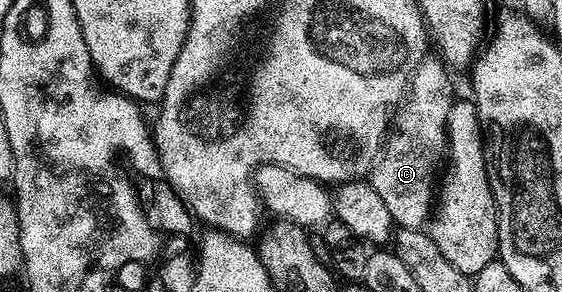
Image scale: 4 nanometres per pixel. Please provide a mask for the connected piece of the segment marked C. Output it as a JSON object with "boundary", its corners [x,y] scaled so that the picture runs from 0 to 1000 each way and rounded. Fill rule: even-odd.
{"boundary":[[[760,205],[751,216],[735,267],[724,360],[705,408],[703,455],[674,562],[664,572],[660,634],[667,658],[674,658],[681,699],[689,699],[689,726],[696,726],[701,764],[715,788],[751,784],[762,764],[774,705],[778,565],[783,555],[786,565],[795,527],[795,384],[810,346],[806,308],[799,298],[797,250],[801,253],[801,243],[783,205]]]}

